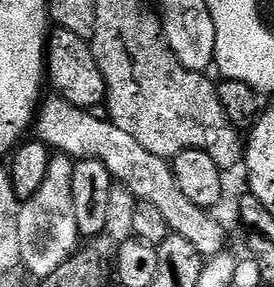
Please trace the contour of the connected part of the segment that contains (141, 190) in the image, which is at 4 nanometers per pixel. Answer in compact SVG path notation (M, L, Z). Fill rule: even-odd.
M50 94L39 103L32 132L47 148L68 156L75 162L80 160L104 162L104 166L108 166L111 181L125 186L138 201L143 200L156 206L156 210L160 210L164 217L164 222L168 222L171 233L196 246L196 250L203 258L218 256L221 252L227 251L225 226L207 209L196 206L188 202L188 198L184 198L180 186L176 186L171 161L167 157L144 150L144 146L140 146L140 142L136 142L132 134L120 130L120 126L116 126L105 115L98 115L102 114L77 108L63 96Z

